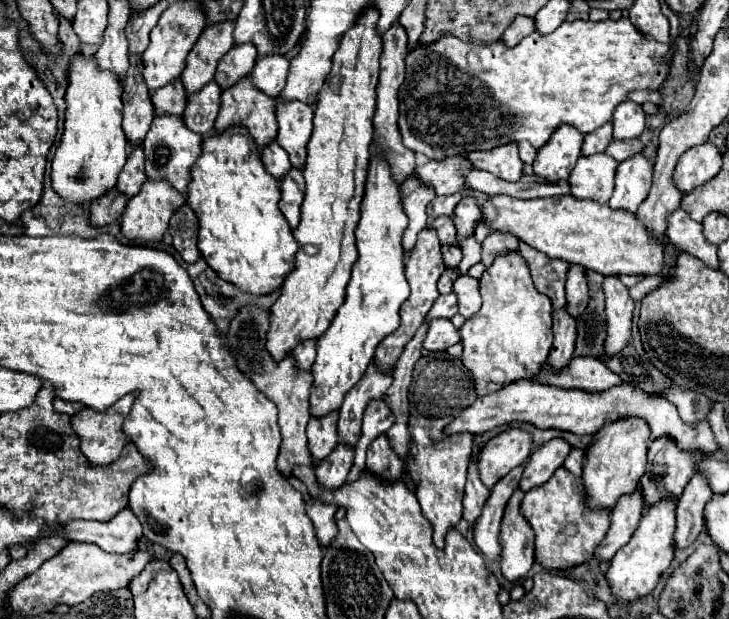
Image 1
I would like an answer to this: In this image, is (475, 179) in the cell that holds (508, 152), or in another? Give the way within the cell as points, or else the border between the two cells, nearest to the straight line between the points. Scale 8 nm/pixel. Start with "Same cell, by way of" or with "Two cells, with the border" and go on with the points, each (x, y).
Two cells, with the border (472, 167), (477, 170), (490, 172), (497, 176), (497, 178), (507, 182), (517, 182), (522, 175)

